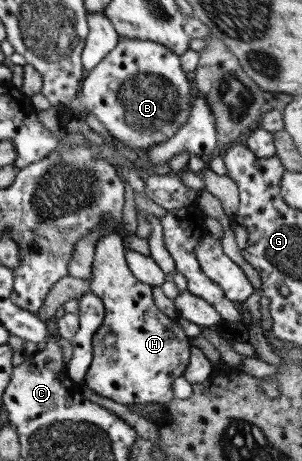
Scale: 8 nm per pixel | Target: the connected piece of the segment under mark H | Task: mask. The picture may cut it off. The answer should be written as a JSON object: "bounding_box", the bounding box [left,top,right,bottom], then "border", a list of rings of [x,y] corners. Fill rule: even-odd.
{"bounding_box":[83,231,191,407],"border":[[[113,231],[94,245],[89,292],[102,302],[105,315],[93,335],[92,360],[83,383],[97,395],[127,407],[147,403],[165,406],[174,399],[171,383],[184,372],[191,345],[177,320],[166,317],[153,304],[152,288],[131,275],[125,263],[122,238],[121,233]],[[109,331],[115,333],[118,353],[115,361],[101,347],[101,339]]]}

